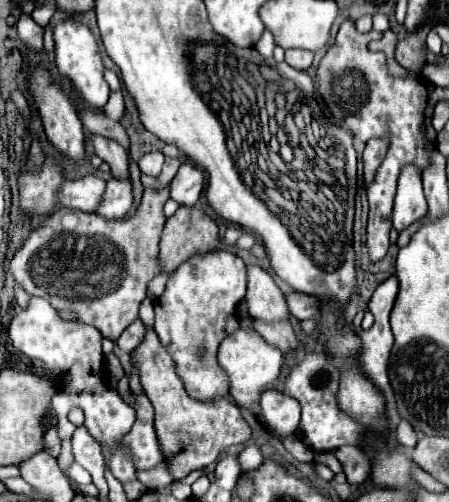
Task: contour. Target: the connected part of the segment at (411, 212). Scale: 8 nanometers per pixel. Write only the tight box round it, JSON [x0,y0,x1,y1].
[394,165,426,233]

